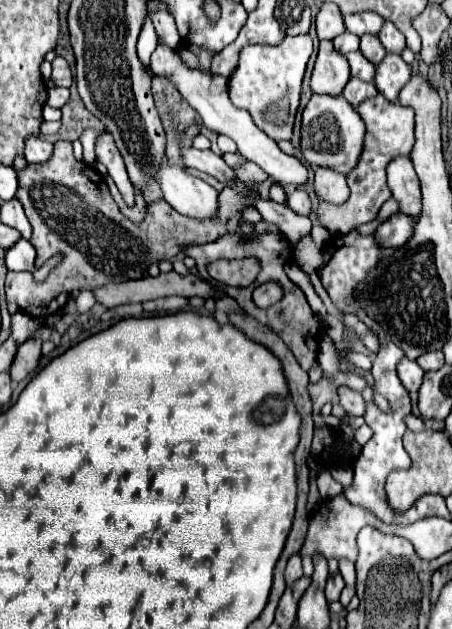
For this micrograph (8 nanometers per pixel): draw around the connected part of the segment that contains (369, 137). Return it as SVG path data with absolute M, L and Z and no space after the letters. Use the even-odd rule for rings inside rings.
M378 95L370 101L364 101L356 111L366 123L366 139L364 139L364 151L362 151L360 163L348 175L350 199L346 201L346 205L320 203L318 209L314 209L314 215L322 221L322 225L332 235L346 235L356 225L370 223L376 219L382 203L392 197L386 185L388 163L398 155L410 155L412 145L414 145L414 111L410 107L386 101L382 95Z

